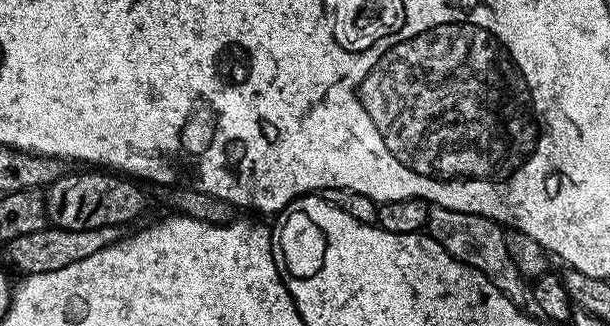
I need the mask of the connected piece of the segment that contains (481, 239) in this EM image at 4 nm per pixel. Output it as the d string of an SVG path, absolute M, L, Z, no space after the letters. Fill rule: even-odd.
M436 205L430 206L427 234L435 241L439 241L439 245L443 245L443 249L447 249L451 257L483 273L483 277L487 277L487 281L491 281L491 285L495 285L495 289L503 292L516 307L524 308L530 302L531 287L525 276L519 273L511 253L507 253L505 233L506 228L502 224L482 215L459 213L455 209Z

